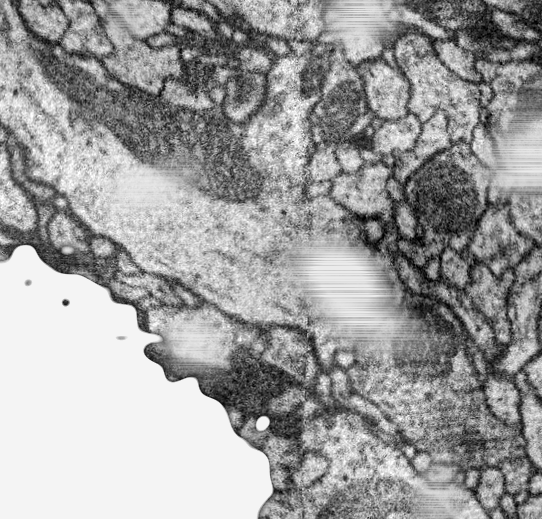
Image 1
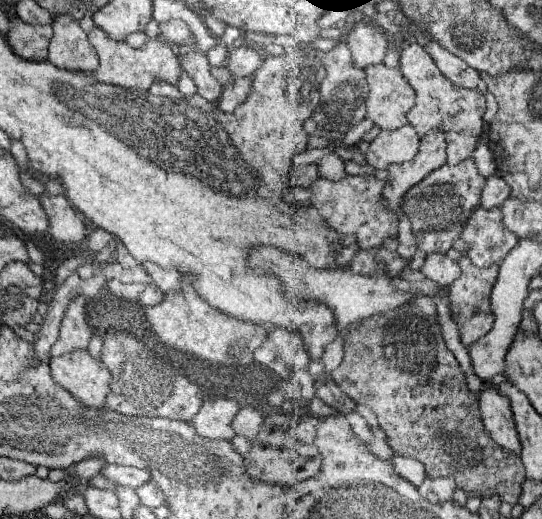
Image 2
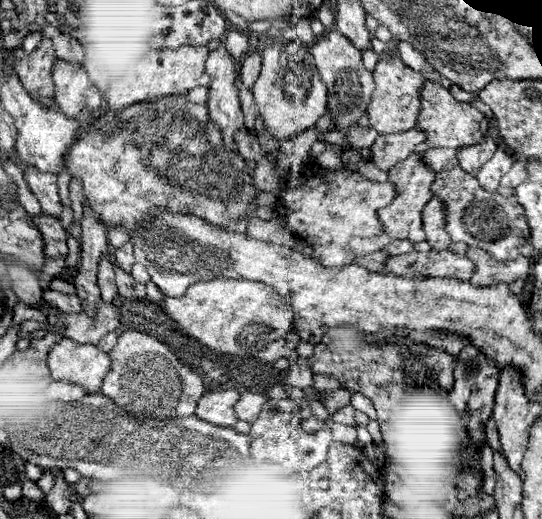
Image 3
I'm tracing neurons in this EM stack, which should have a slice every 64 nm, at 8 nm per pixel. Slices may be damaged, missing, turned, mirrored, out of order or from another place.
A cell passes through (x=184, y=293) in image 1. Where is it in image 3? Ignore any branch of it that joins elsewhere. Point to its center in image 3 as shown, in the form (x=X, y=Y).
(x=140, y=274)

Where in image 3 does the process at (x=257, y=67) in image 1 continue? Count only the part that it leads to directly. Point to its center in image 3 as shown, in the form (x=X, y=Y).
(x=250, y=70)

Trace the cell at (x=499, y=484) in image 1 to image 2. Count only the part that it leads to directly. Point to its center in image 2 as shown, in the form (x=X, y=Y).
(x=489, y=508)

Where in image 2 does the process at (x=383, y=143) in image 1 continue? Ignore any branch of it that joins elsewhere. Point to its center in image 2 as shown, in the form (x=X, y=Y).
(x=397, y=147)

